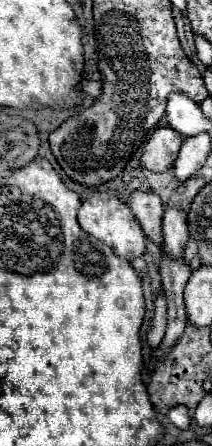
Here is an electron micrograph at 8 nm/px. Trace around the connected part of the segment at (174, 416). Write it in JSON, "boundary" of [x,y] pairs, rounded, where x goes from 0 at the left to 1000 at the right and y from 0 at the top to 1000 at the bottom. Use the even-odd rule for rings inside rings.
{"boundary":[[[821,910],[821,915],[802,915],[792,942],[802,942],[821,955],[840,955],[840,960],[877,960],[877,955],[896,951],[887,915],[877,915],[877,910]]]}

